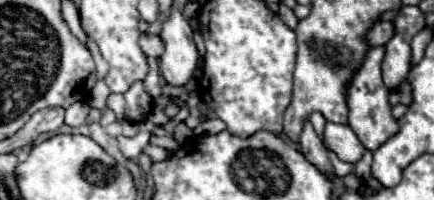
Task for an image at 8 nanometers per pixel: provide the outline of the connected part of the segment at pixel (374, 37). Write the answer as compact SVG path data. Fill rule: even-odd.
M387 21L387 23L375 23L367 35L365 35L365 41L369 47L377 47L377 45L385 45L393 35L393 23Z

